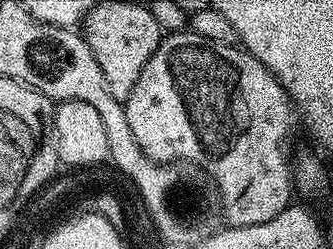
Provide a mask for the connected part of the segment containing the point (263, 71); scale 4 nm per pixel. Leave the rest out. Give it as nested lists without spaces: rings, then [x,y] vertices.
[[[186,28],[180,30],[177,33],[166,33],[162,37],[160,44],[155,48],[155,52],[147,60],[147,64],[143,68],[143,72],[139,72],[139,80],[135,80],[135,88],[131,88],[131,96],[123,104],[125,111],[127,112],[127,124],[131,124],[131,136],[135,136],[135,144],[139,144],[139,148],[143,148],[143,152],[148,156],[152,162],[193,162],[196,166],[203,167],[210,176],[213,178],[213,182],[217,185],[217,193],[221,196],[221,209],[223,211],[223,218],[229,226],[250,226],[251,224],[267,224],[267,220],[275,220],[275,216],[279,216],[279,212],[283,212],[295,198],[295,187],[291,177],[291,158],[285,155],[285,141],[289,138],[289,133],[293,130],[293,125],[299,122],[299,114],[295,109],[292,98],[289,97],[289,93],[279,84],[279,80],[266,66],[263,65],[260,60],[254,54],[248,52],[242,52],[237,46],[228,46],[227,44],[219,44],[215,40],[207,40],[203,36],[193,33],[192,29]]]

